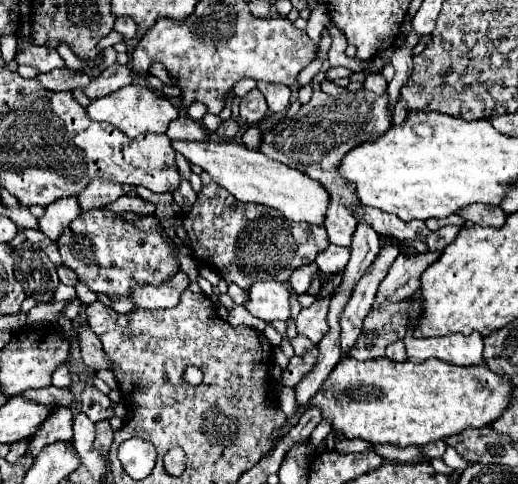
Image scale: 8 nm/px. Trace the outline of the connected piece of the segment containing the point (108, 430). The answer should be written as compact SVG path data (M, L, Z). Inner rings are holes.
M104 419L104 421L98 421L96 423L96 437L94 437L94 449L98 449L98 453L102 457L108 455L108 449L110 449L110 443L112 443L112 427L110 427L110 421Z

